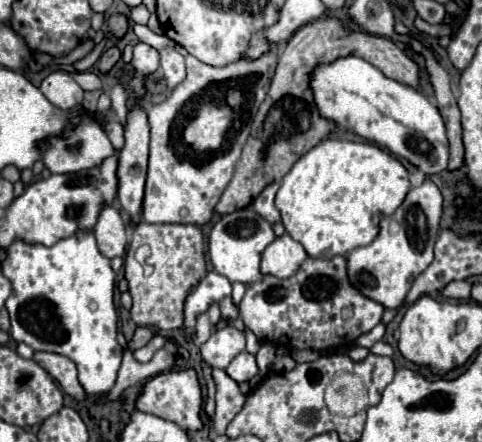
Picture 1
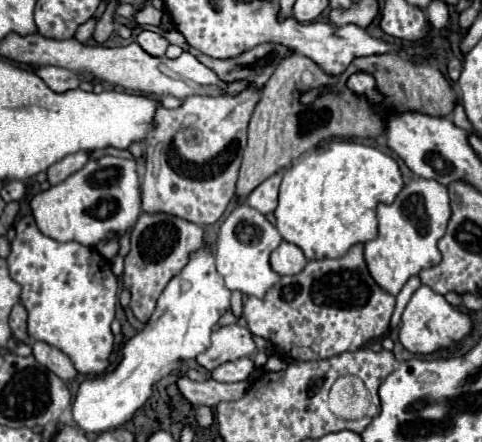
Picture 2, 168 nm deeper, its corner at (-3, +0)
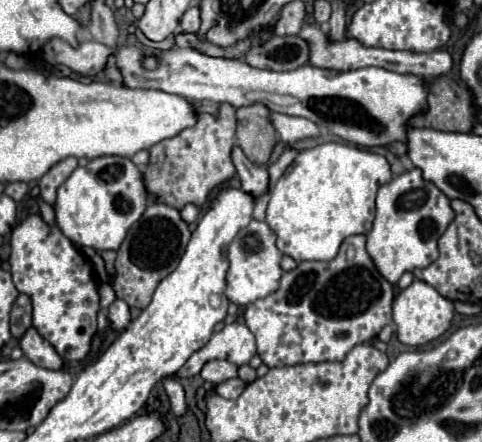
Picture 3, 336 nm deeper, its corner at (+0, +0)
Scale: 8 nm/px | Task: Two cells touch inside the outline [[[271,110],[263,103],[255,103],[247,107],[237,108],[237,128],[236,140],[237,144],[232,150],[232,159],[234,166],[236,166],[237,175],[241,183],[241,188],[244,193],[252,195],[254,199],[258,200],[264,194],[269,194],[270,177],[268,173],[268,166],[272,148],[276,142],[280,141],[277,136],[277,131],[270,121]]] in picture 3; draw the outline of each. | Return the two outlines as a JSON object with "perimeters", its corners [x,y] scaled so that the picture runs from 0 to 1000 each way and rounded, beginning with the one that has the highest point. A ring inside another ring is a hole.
{"perimeters":[[[[546,233],[492,244],[490,317],[498,337],[533,378],[554,380],[564,335],[581,319],[560,274],[562,249]]],[[[494,326],[481,339],[481,360],[506,437],[523,441],[531,452],[537,446],[546,446],[548,439],[558,439],[564,421],[560,421],[556,378],[548,380],[527,373],[506,351]]]]}

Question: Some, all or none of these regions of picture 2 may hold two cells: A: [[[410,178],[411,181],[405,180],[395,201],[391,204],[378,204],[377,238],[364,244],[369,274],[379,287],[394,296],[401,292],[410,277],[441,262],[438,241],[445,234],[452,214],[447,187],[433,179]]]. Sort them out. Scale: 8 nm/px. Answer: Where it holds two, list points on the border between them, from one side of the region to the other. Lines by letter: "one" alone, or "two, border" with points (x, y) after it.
A: one

